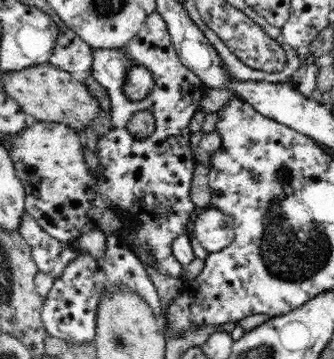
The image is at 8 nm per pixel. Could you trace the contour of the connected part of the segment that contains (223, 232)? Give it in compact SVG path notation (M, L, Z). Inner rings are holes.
M214 207L199 210L191 224L191 229L208 253L228 247L235 236L231 217Z

